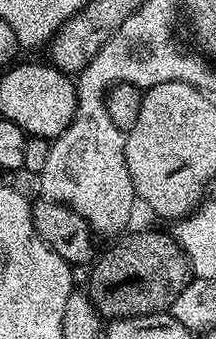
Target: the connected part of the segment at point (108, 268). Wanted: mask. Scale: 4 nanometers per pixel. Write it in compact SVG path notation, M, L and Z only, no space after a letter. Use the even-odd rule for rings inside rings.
M154 229L129 233L118 239L123 241L116 242L102 258L99 256L93 262L94 270L90 273L89 299L106 319L147 317L153 313L167 312L170 305L176 303L176 295L180 295L192 279L186 252L171 234L169 237Z

